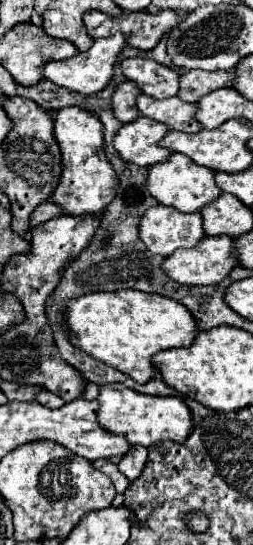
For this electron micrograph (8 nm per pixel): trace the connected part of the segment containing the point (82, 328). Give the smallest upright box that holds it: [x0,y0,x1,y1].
[65,290,197,384]

